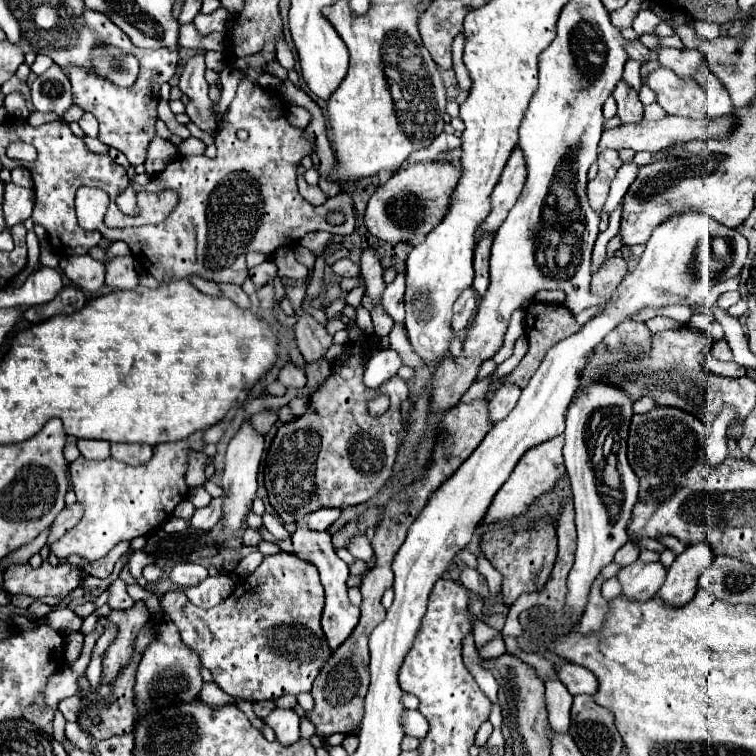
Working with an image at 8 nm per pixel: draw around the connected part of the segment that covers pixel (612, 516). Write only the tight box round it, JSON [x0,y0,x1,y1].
[565,383,639,623]

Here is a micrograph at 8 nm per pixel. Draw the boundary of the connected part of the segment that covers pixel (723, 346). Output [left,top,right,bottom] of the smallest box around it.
[709,339,733,361]

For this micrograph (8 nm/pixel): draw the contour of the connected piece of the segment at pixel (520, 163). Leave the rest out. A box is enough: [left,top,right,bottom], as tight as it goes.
[477,149,525,237]

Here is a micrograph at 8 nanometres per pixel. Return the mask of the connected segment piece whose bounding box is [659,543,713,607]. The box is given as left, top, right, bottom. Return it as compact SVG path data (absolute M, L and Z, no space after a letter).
M707 543L689 545L669 567L667 581L659 589L659 595L669 605L685 605L693 599L701 573L711 565L713 551Z

